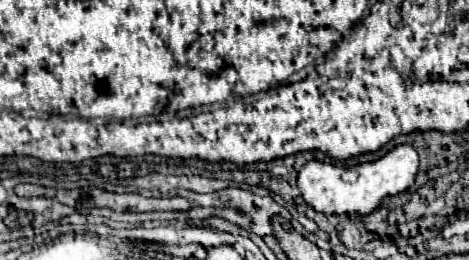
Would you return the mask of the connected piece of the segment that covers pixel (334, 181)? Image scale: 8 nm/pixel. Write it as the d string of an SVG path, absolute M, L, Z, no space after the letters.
M400 144L376 162L358 164L354 168L338 168L318 160L308 162L298 174L298 188L308 206L322 214L370 214L386 196L398 196L414 186L418 172L418 154L412 146Z

